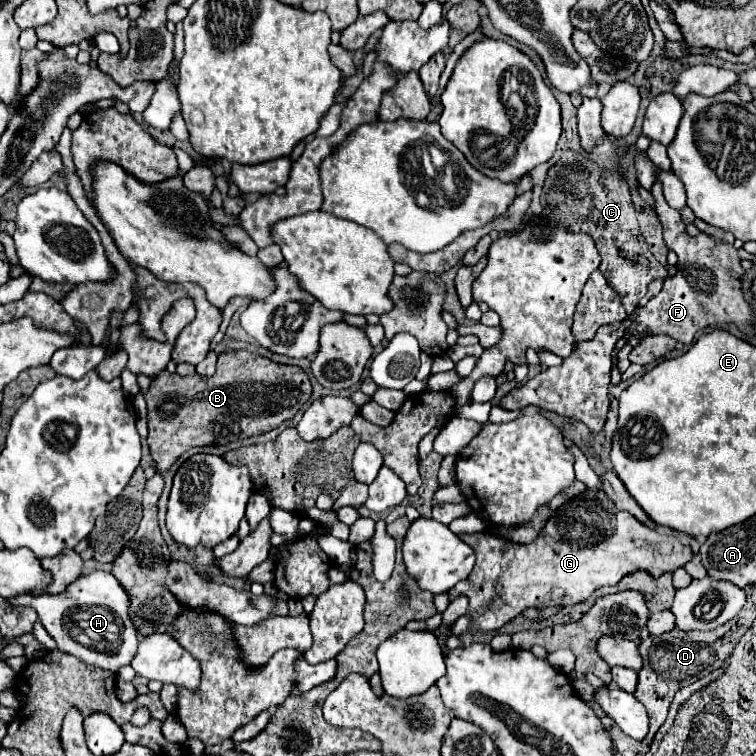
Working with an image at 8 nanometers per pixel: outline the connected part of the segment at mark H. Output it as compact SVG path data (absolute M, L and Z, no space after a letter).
M91 572L89 576L81 576L67 586L65 592L55 596L16 596L7 601L14 606L31 606L39 614L39 622L49 632L49 636L57 642L61 652L73 654L79 660L99 666L117 674L121 666L131 664L137 650L137 630L127 616L129 596L123 586L109 572Z

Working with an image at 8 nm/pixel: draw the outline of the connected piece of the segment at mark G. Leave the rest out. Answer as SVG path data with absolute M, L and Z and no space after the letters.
M585 490L579 496L571 498L567 504L559 506L543 526L539 536L535 538L535 542L527 542L527 544L505 542L501 548L501 538L489 532L459 534L459 538L475 550L477 562L471 574L463 582L457 582L457 586L453 586L447 594L449 594L449 602L459 596L469 598L469 608L467 608L467 616L471 616L469 632L499 630L503 624L511 622L527 608L543 610L553 606L571 606L577 602L585 602L597 588L615 586L623 576L633 574L635 570L647 570L653 578L659 578L665 572L673 572L685 566L693 558L689 544L683 544L673 534L659 532L655 528L641 524L629 512L617 510L603 490Z

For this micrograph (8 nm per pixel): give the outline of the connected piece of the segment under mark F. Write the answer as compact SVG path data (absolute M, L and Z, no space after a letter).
M657 182L653 184L651 194L655 198L655 212L663 226L663 240L667 248L677 254L677 274L663 282L663 290L655 298L651 298L645 306L637 306L637 310L627 316L627 330L631 336L639 338L645 334L669 334L681 344L691 344L699 330L713 326L715 322L735 324L743 334L753 336L755 312L741 292L741 278L745 270L737 250L731 244L715 242L705 234L695 238L687 236L679 210L667 206Z

